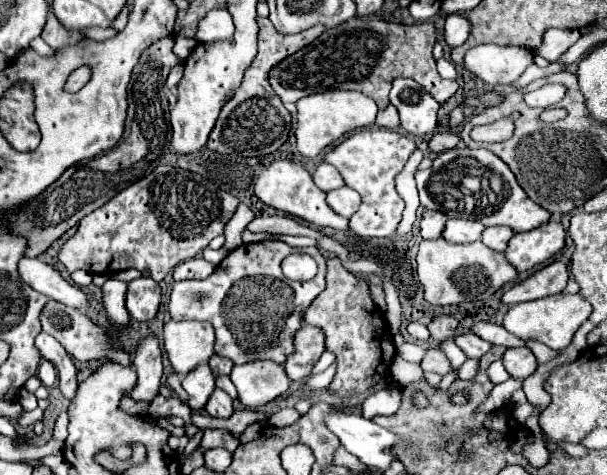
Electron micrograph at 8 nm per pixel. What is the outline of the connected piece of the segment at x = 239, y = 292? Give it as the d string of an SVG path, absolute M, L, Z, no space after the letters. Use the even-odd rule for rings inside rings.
M284 242L242 244L232 250L216 270L204 280L176 282L170 294L172 320L206 320L216 332L216 354L230 358L234 364L252 360L284 362L292 352L294 332L302 326L304 310L324 288L326 260L318 248L290 248ZM292 252L306 252L318 262L316 278L308 282L286 280L280 262ZM194 294L206 294L202 302L194 302Z

